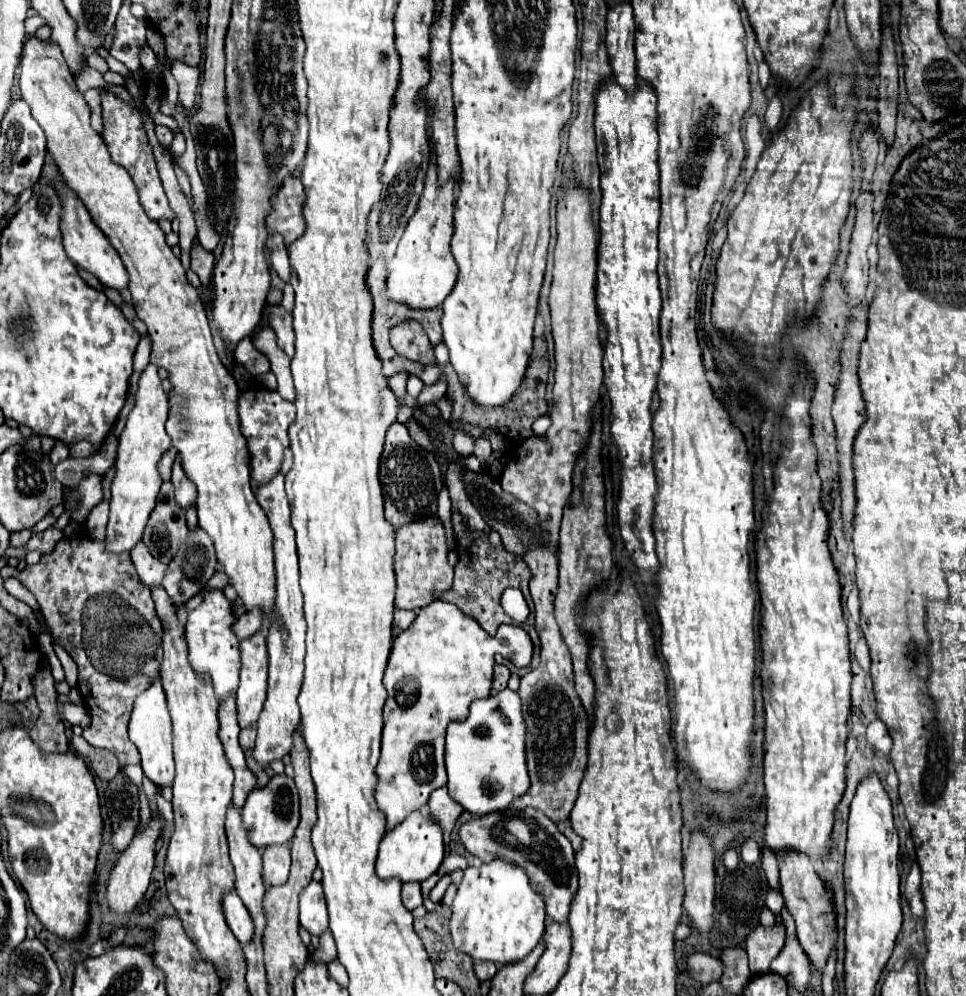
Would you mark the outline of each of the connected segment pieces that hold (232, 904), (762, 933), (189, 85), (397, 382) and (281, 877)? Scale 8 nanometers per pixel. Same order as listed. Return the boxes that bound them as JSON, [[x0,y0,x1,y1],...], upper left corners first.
[[223,892,253,942],[745,926,785,976],[171,60,199,108],[389,372,407,398],[263,846,291,888]]

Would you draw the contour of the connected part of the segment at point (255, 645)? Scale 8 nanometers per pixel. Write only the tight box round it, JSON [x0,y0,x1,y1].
[237,632,267,728]

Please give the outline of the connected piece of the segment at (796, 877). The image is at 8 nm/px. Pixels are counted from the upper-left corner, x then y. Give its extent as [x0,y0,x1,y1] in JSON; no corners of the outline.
[779,852,837,972]

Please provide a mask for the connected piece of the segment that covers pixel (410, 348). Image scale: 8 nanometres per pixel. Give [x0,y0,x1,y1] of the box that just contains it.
[391,320,435,364]

